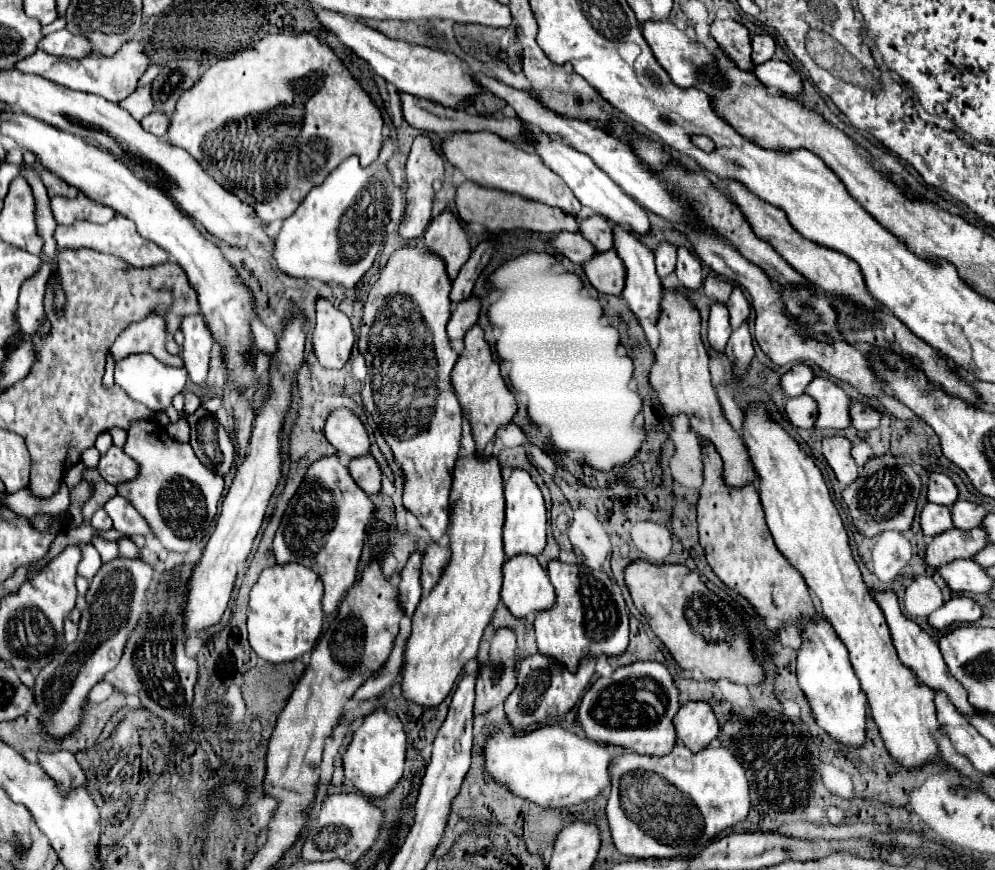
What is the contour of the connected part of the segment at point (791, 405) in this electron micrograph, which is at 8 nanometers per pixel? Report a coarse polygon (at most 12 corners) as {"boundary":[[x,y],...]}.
{"boundary":[[788,398],[786,416],[796,428],[812,428],[816,402]]}

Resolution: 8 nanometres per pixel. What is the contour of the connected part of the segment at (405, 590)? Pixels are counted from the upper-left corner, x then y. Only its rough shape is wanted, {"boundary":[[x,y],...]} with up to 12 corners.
{"boundary":[[414,550],[400,574],[400,600],[408,616],[422,594],[422,552]]}

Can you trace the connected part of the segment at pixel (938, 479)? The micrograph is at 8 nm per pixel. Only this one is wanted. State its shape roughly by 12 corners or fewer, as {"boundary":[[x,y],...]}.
{"boundary":[[930,472],[926,498],[952,506],[958,488],[946,474]]}

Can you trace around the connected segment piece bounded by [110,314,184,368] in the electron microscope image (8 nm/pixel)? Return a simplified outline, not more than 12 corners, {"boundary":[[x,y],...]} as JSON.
{"boundary":[[156,314],[130,324],[112,344],[118,362],[152,354],[164,364],[184,366],[164,348],[166,326]]}

